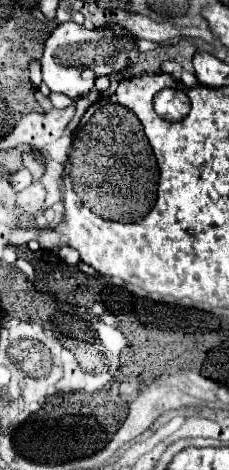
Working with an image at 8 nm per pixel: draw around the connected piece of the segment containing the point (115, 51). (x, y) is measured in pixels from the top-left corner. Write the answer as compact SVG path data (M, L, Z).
M75 22L59 24L47 38L41 60L43 82L51 88L51 92L61 92L67 94L69 98L77 98L93 88L97 76L121 72L131 62L131 50L135 50L133 36L121 30L119 26L113 26L113 34L117 36L109 34L111 34L109 28L87 30L85 26L79 26Z

